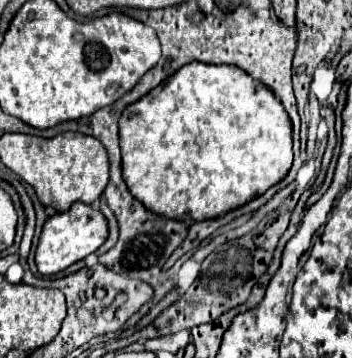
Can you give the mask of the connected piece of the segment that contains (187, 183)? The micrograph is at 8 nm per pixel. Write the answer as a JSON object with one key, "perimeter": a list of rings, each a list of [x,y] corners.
{"perimeter":[[[192,62],[176,70],[170,78],[166,78],[160,86],[156,86],[152,92],[142,96],[138,102],[130,104],[122,116],[120,116],[120,148],[122,148],[122,176],[126,186],[132,190],[132,196],[138,198],[150,212],[174,218],[174,220],[210,220],[226,214],[228,210],[234,210],[260,194],[264,194],[270,186],[278,184],[292,166],[292,124],[290,118],[286,118],[286,110],[282,102],[274,96],[274,92],[268,90],[266,84],[254,80],[250,74],[240,70],[238,66],[228,64],[202,64]]]}

